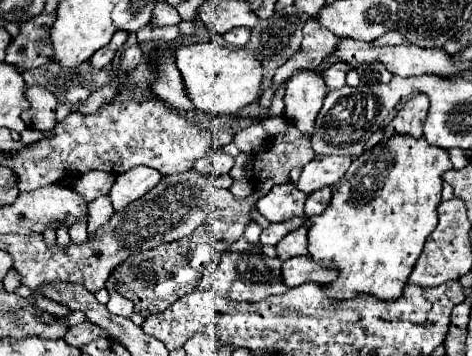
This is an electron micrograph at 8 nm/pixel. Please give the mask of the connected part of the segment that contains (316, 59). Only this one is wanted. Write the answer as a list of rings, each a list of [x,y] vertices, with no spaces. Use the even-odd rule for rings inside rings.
[[[317,17],[307,19],[305,27],[303,27],[301,51],[297,55],[293,55],[285,65],[281,65],[275,71],[271,87],[267,87],[267,91],[261,97],[261,107],[264,109],[271,107],[271,99],[275,95],[275,91],[289,77],[289,73],[295,73],[297,69],[317,69],[321,65],[323,57],[335,49],[335,41],[337,41],[337,37],[331,31],[327,31],[319,23]]]

